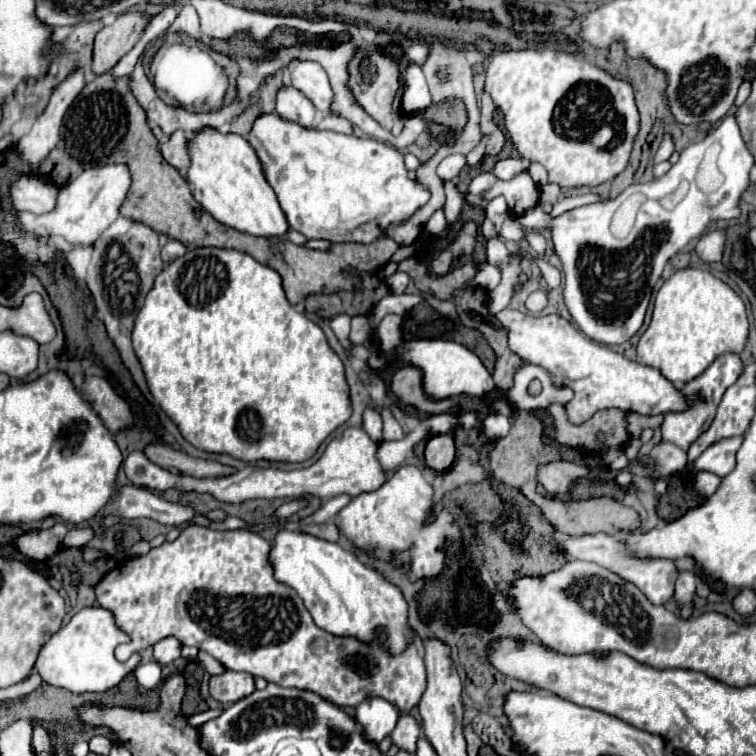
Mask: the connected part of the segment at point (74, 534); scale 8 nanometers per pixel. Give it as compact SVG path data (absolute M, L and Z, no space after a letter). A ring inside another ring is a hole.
M72 529L64 537L64 547L84 547L92 539L92 529Z

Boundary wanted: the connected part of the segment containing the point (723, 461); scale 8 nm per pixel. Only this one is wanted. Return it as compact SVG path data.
M732 437L732 439L722 439L714 445L710 445L694 463L692 463L692 473L700 471L710 471L718 477L728 475L734 465L736 465L736 451L742 445L744 437Z

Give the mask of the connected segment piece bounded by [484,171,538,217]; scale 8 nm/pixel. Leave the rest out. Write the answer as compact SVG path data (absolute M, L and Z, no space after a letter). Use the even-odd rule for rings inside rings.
M524 171L510 181L496 181L494 187L484 195L484 199L490 199L494 195L504 195L510 215L520 217L538 203L538 185L532 181L530 173Z

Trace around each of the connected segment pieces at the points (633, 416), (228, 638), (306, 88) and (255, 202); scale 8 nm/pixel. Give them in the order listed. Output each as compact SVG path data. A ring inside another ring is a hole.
M626 413L628 421L628 433L630 439L640 439L640 431L646 427L660 427L664 415L638 415L638 413Z
M188 525L172 543L164 541L142 557L130 557L108 571L96 585L96 601L110 609L116 625L130 637L128 655L152 647L164 637L176 637L182 645L194 645L210 653L226 669L264 677L282 687L308 689L338 707L358 707L368 697L384 697L400 713L414 709L426 691L426 669L416 645L402 655L390 655L380 643L364 645L354 637L334 637L322 631L302 605L298 593L278 583L268 565L270 543L252 531L216 531Z
M292 59L288 63L288 73L292 77L292 85L300 89L314 103L316 109L328 115L328 107L332 101L332 89L330 89L326 71L314 61Z
M202 127L186 141L190 167L186 181L194 199L220 223L250 235L284 235L286 217L268 185L262 165L250 143L238 133L222 133L214 127Z

